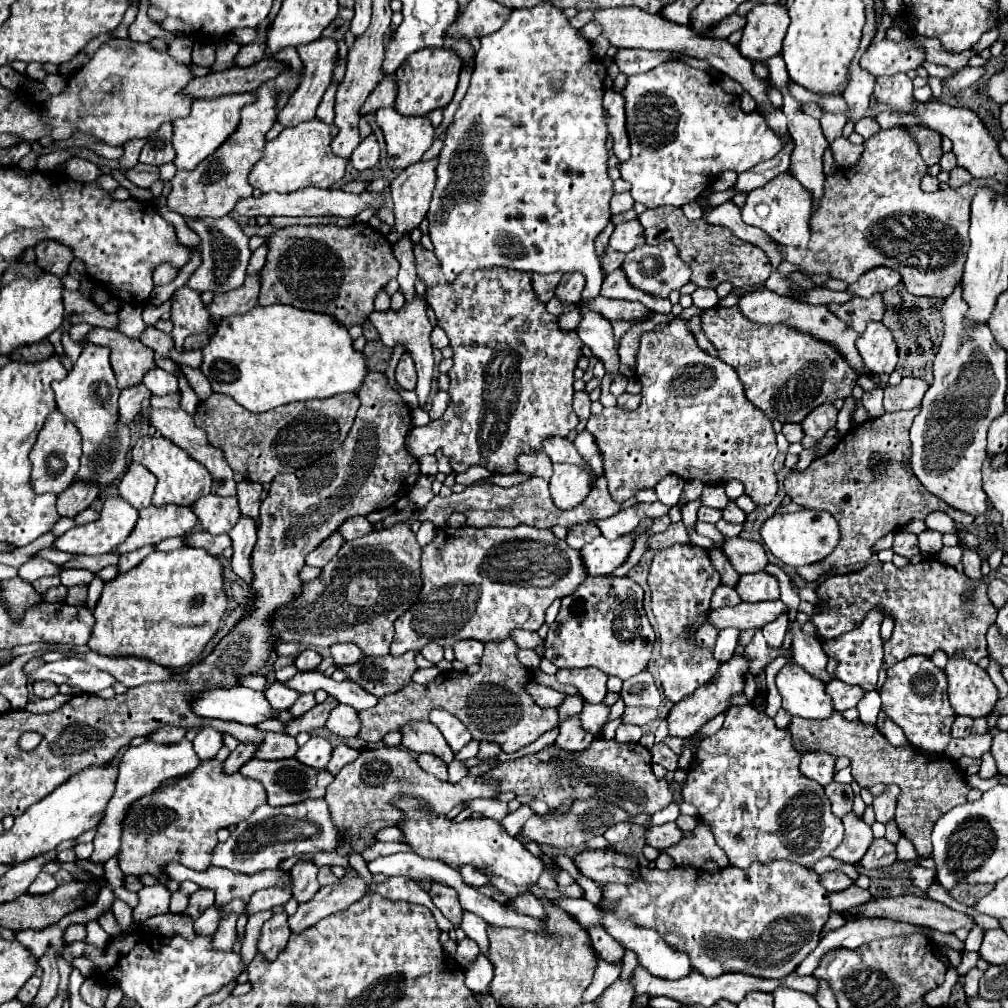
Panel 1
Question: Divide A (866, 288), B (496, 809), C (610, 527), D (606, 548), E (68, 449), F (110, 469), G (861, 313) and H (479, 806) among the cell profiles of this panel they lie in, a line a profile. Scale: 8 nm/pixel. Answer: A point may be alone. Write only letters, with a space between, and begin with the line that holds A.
A
B H
C
D
E
F
G

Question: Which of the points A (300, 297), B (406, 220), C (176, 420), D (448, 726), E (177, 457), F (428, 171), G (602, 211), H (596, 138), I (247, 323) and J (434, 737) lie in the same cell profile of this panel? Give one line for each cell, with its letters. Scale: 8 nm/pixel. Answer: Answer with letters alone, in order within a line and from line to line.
A
B F
C
D
E
G H
I
J

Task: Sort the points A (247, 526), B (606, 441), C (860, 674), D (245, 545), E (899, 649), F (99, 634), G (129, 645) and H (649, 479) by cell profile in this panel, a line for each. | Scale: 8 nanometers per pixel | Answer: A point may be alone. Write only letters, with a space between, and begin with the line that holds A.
A D
B H
C
E
F G

